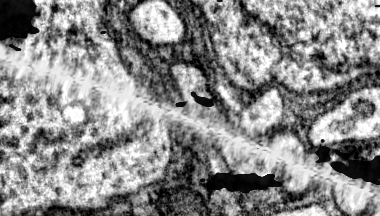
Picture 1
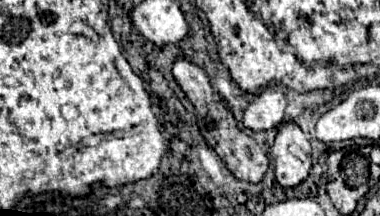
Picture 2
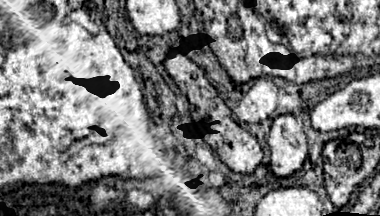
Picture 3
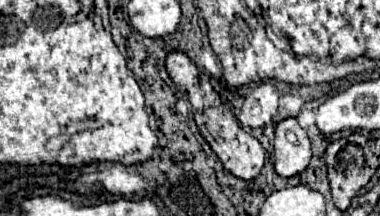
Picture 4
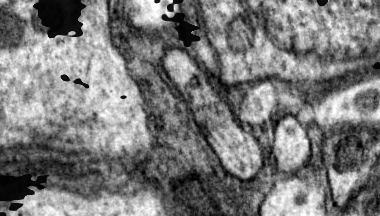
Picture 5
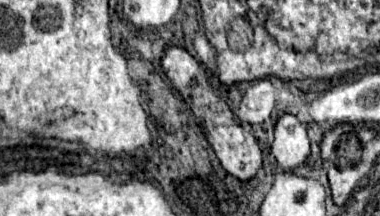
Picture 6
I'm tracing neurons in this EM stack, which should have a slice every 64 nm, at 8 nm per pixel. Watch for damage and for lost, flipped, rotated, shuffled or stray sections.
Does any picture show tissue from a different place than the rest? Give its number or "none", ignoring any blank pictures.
none

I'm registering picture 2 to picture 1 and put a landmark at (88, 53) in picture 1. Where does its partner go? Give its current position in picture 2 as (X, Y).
(93, 54)

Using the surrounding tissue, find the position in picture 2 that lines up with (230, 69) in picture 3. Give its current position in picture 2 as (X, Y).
(235, 75)

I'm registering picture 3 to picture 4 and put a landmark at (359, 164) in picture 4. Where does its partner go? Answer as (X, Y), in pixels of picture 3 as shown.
(354, 158)

